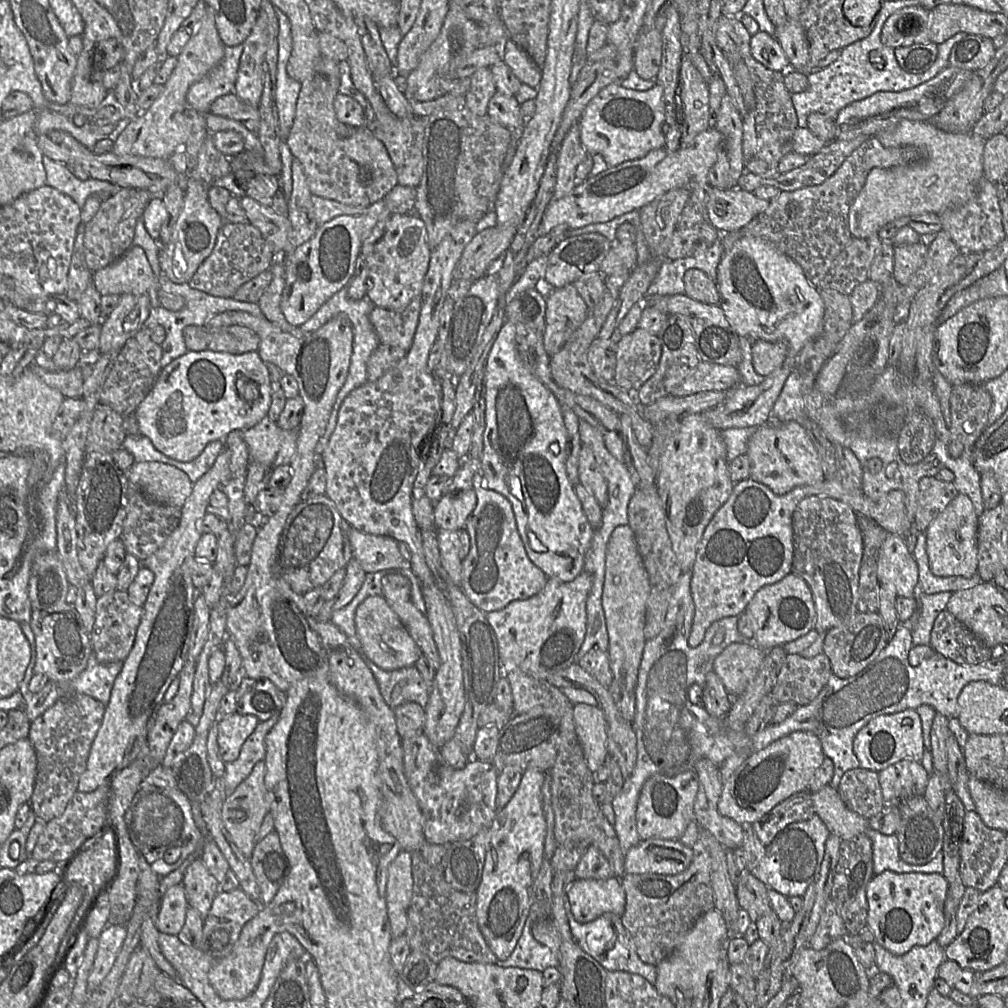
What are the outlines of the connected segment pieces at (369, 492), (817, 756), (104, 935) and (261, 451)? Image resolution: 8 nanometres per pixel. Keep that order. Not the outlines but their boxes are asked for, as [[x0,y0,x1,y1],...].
[[320,220,477,596],[718,731,825,825],[87,925,127,995],[242,416,296,470]]

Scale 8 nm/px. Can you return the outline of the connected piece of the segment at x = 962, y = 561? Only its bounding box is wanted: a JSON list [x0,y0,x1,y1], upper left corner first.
[925,494,978,577]

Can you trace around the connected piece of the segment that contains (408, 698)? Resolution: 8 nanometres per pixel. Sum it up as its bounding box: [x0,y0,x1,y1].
[359,652,430,710]

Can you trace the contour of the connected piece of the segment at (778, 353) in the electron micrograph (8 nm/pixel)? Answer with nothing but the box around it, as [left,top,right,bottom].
[752,340,788,376]

